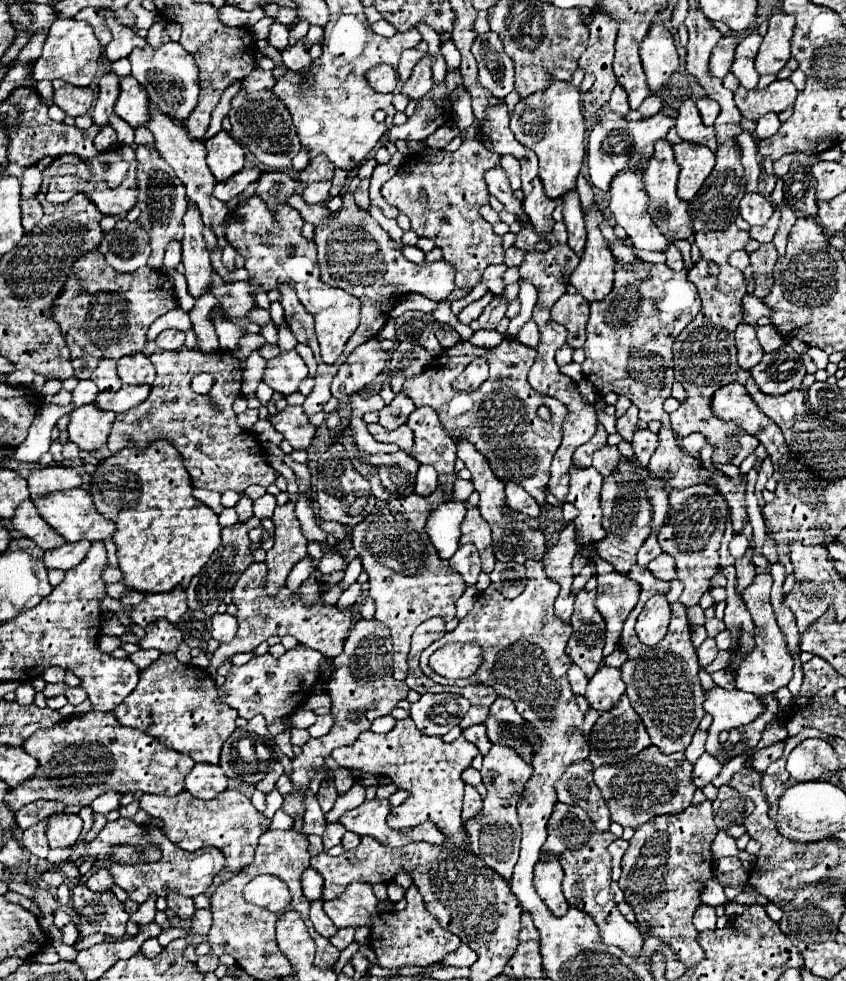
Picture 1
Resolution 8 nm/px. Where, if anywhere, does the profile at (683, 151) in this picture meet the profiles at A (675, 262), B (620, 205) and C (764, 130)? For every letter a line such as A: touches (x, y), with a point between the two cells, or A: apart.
A: apart
B: apart
C: apart

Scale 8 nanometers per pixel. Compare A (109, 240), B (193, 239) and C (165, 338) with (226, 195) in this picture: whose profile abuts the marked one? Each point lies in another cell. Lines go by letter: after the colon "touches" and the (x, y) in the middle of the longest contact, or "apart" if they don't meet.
A: apart
B: apart
C: apart

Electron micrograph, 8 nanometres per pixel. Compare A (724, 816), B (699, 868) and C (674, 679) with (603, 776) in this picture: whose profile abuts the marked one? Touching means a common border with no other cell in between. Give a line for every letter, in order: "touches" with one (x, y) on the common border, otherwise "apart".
A: apart
B: touches (663, 814)
C: touches (665, 752)

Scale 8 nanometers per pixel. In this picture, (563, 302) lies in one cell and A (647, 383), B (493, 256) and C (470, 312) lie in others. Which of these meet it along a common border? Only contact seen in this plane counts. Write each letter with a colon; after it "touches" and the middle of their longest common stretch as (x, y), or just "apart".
A: touches (586, 324)
B: apart
C: apart

